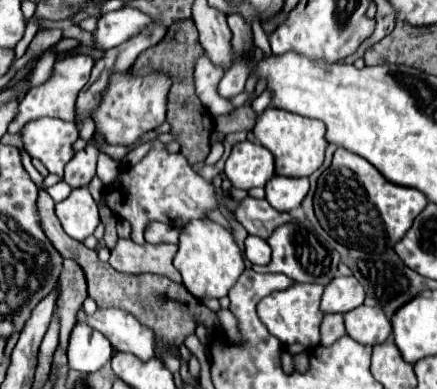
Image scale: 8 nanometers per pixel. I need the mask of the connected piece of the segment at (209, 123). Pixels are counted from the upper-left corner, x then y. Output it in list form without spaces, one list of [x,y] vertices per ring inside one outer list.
[[[180,19],[174,21],[166,33],[166,37],[156,43],[154,47],[146,49],[138,55],[134,61],[130,73],[134,77],[144,77],[152,73],[166,73],[172,79],[172,87],[168,93],[168,113],[166,121],[172,125],[172,135],[176,137],[176,143],[180,145],[180,153],[188,159],[190,165],[200,163],[210,153],[210,135],[214,131],[214,119],[208,113],[208,109],[200,103],[194,91],[194,63],[204,53],[202,45],[198,43],[198,31],[194,27],[192,19]]]

